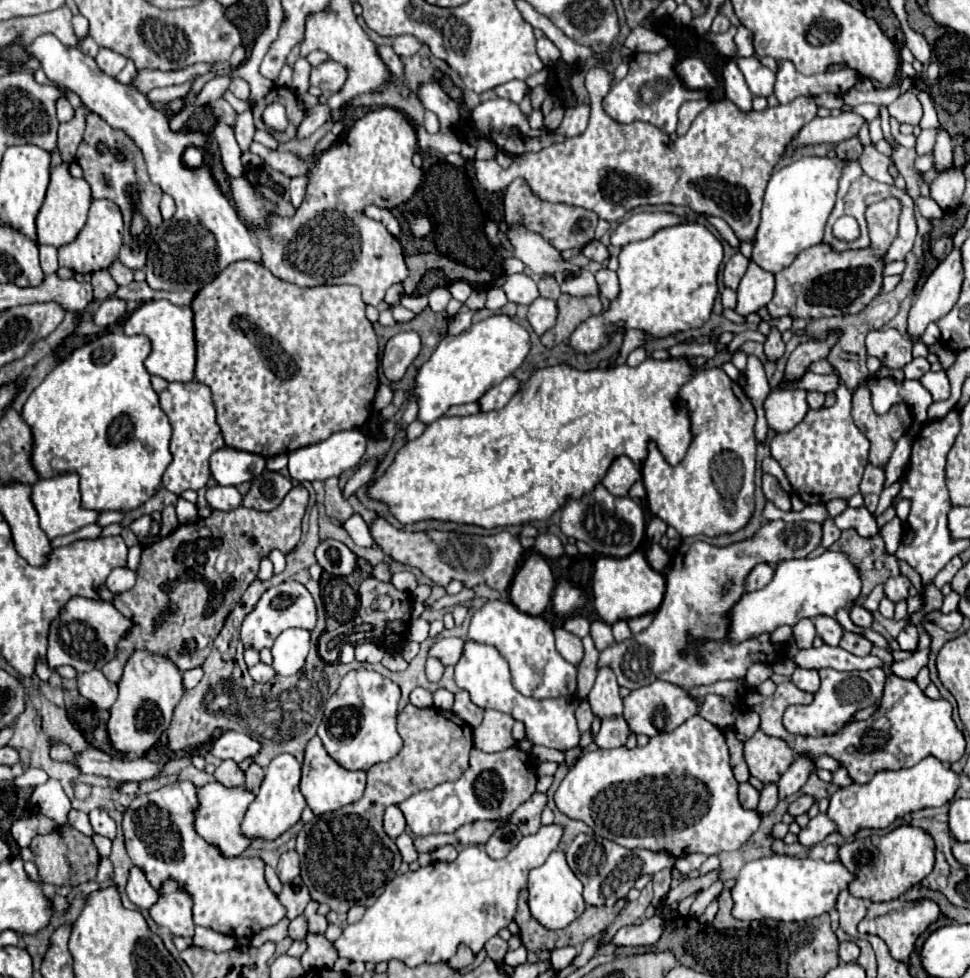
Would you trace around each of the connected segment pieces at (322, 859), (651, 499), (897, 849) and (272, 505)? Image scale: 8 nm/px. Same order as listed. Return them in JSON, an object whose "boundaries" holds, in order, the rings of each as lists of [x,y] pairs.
{"boundaries":[[[[408,703],[396,715],[396,723],[404,745],[396,757],[368,769],[364,795],[356,803],[316,815],[298,833],[296,853],[300,855],[302,879],[310,889],[310,897],[326,903],[336,913],[346,913],[360,901],[380,897],[402,863],[396,843],[382,829],[385,809],[400,804],[424,787],[432,789],[440,783],[456,781],[468,769],[472,727],[456,713],[436,707],[420,709]]],[[[702,369],[692,381],[688,381],[682,389],[680,389],[680,397],[688,403],[688,413],[690,413],[690,419],[692,419],[692,429],[694,429],[694,441],[684,457],[682,463],[678,463],[676,467],[668,465],[664,461],[664,457],[660,455],[660,451],[656,449],[654,443],[650,443],[650,453],[648,453],[648,459],[644,461],[642,465],[642,481],[646,485],[646,497],[648,497],[648,507],[650,511],[660,517],[668,527],[674,527],[682,537],[698,537],[698,535],[706,535],[706,537],[718,537],[718,535],[732,535],[736,531],[740,531],[742,527],[748,525],[750,517],[754,515],[754,469],[756,469],[756,435],[754,435],[754,423],[756,423],[756,413],[754,413],[754,407],[750,403],[750,399],[746,397],[744,389],[732,381],[724,371],[720,369]]],[[[904,825],[882,837],[882,851],[876,845],[868,845],[866,839],[854,839],[838,851],[844,867],[856,875],[848,885],[850,893],[872,903],[892,901],[904,895],[912,885],[918,885],[934,867],[934,841],[922,829]]],[[[264,471],[260,477],[252,481],[252,487],[244,495],[242,505],[252,507],[256,511],[272,511],[282,503],[284,495],[288,495],[290,489],[292,489],[292,481],[286,475]]]]}

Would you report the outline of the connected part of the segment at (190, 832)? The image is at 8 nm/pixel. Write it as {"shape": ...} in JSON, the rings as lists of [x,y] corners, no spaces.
{"shape":[[[190,781],[170,783],[158,791],[136,797],[126,809],[122,821],[126,849],[132,863],[146,873],[154,887],[168,877],[184,885],[194,899],[192,915],[196,925],[210,927],[232,937],[252,937],[258,931],[276,925],[286,911],[266,885],[264,861],[222,857],[216,847],[208,845],[194,831],[196,807],[196,787]]]}

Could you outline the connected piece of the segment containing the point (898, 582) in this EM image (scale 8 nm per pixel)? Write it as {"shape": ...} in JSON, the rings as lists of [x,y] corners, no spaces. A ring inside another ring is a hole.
{"shape":[[[904,575],[892,577],[884,583],[884,593],[888,599],[892,599],[892,603],[908,599],[908,589],[910,589],[910,581]]]}

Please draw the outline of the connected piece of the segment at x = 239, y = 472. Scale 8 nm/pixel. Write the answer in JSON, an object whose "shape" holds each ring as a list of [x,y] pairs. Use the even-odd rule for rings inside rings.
{"shape":[[[222,447],[210,457],[210,471],[218,485],[240,485],[252,481],[266,467],[266,459],[256,453],[246,453]]]}

